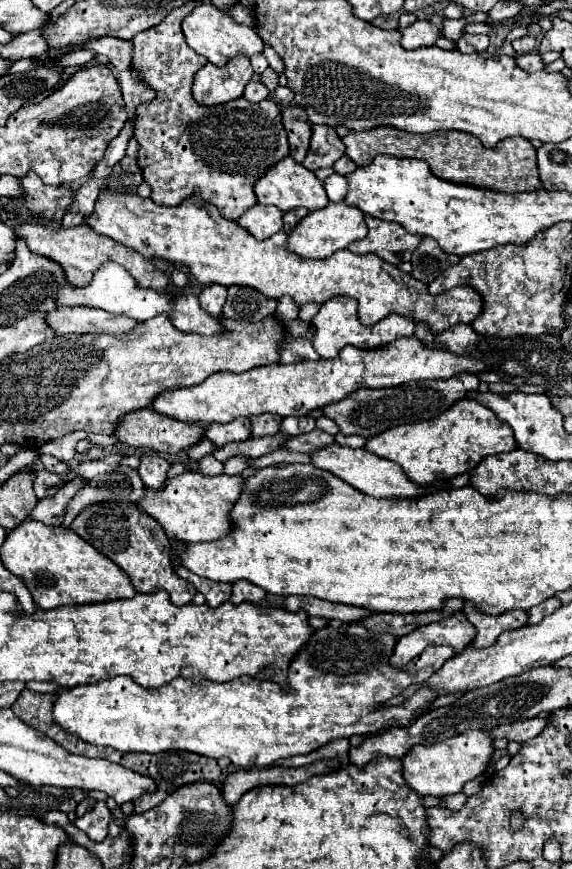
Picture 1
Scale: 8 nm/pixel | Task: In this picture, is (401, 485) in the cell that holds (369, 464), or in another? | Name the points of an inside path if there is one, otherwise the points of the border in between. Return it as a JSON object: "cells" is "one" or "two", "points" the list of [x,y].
{"cells":"one","points":[[387,472]]}

